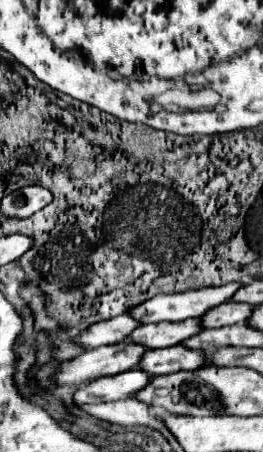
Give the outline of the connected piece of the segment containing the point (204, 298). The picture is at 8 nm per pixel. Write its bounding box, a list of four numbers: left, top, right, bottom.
[131,282,245,324]

